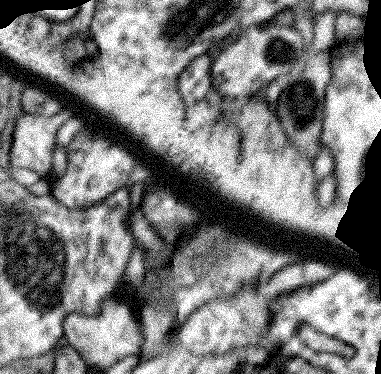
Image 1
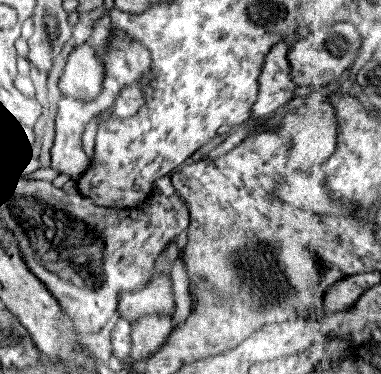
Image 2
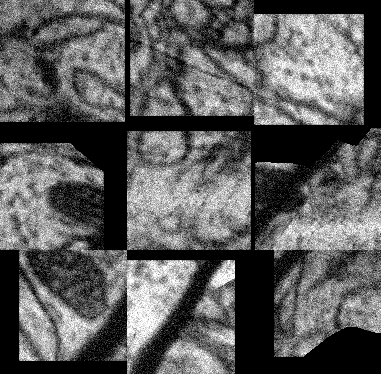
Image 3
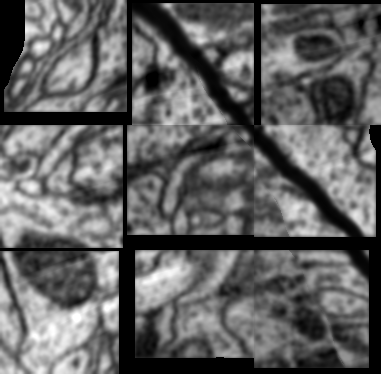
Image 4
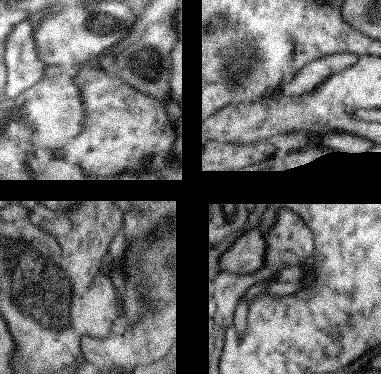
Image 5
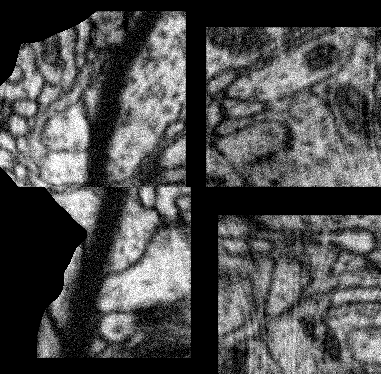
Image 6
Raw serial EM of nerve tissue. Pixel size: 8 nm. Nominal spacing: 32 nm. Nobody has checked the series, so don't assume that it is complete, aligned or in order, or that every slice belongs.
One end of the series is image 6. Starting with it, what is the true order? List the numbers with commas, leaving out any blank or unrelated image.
6, 4, 3, 1, 5, 2

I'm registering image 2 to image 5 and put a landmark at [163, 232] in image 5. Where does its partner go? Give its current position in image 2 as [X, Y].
[232, 232]

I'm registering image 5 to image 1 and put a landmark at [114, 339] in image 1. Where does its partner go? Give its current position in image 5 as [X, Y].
[127, 356]

